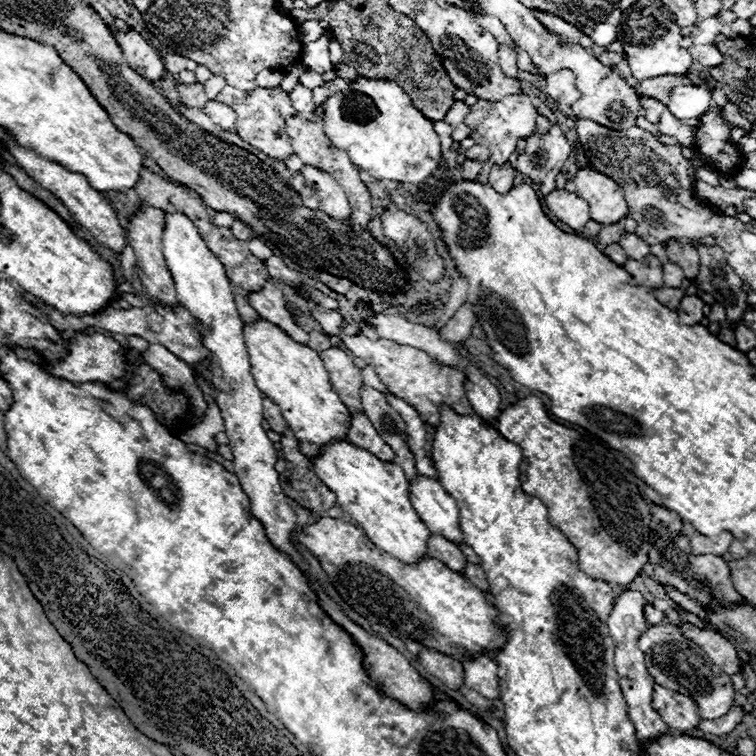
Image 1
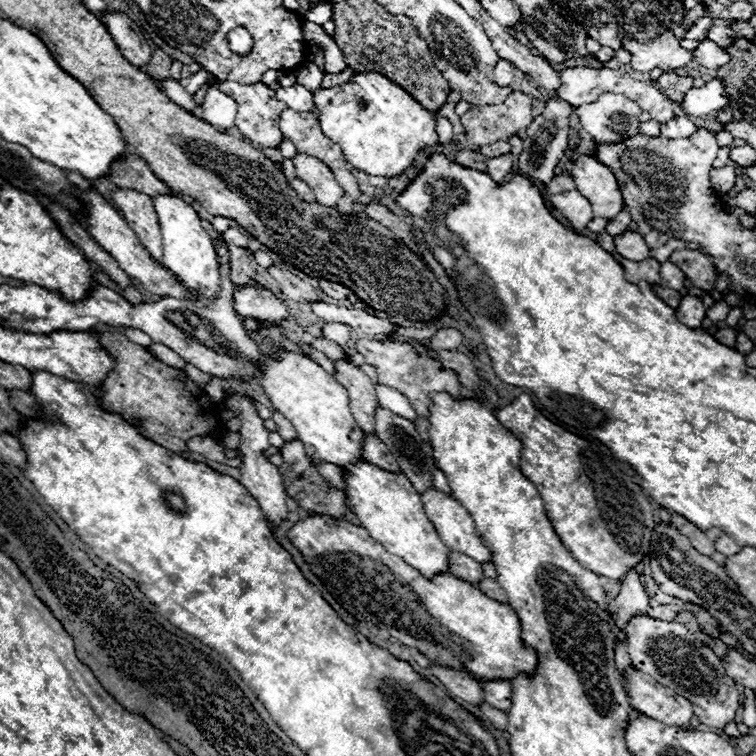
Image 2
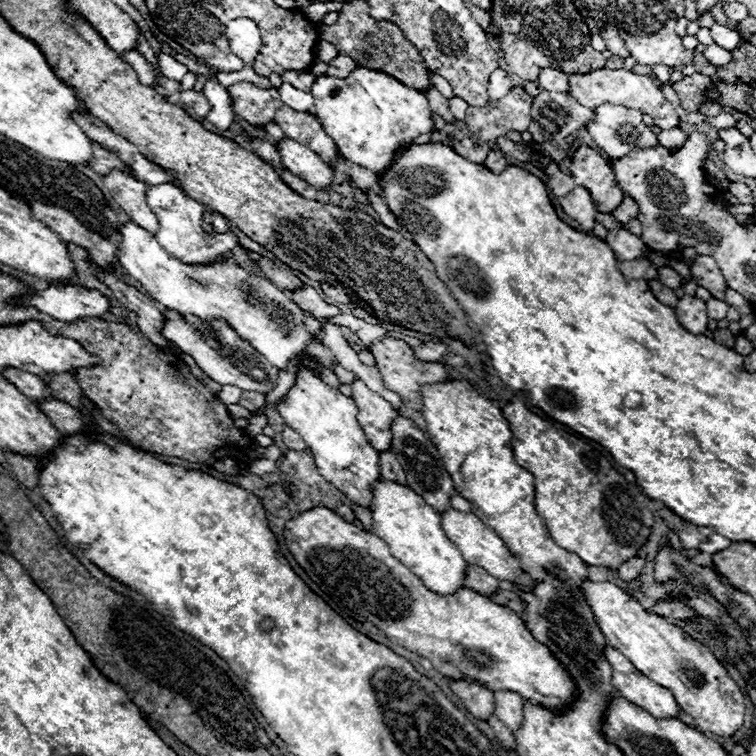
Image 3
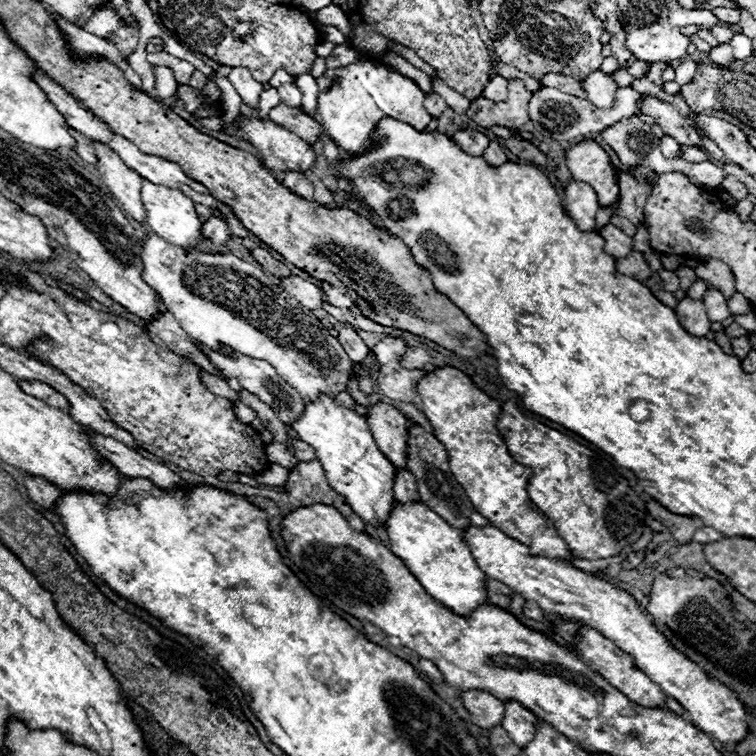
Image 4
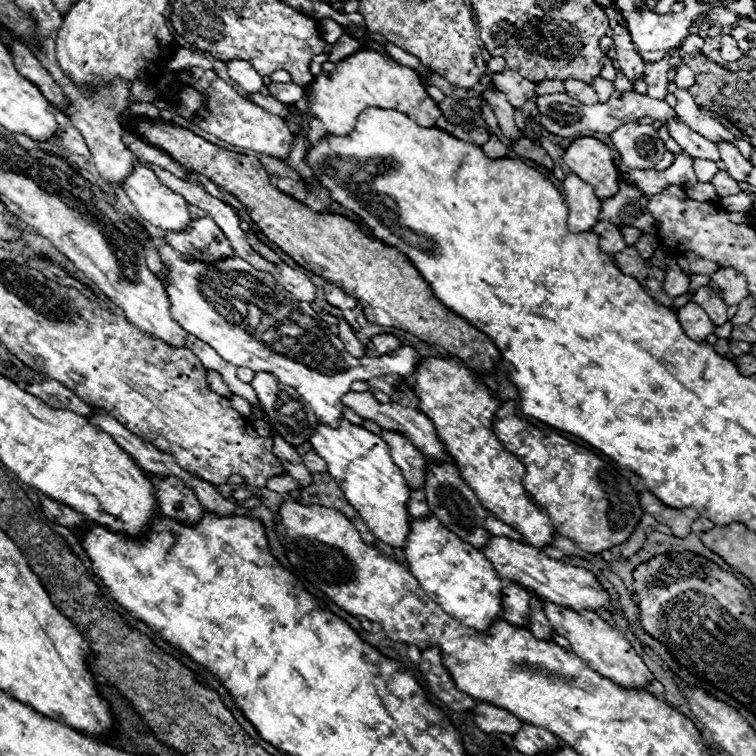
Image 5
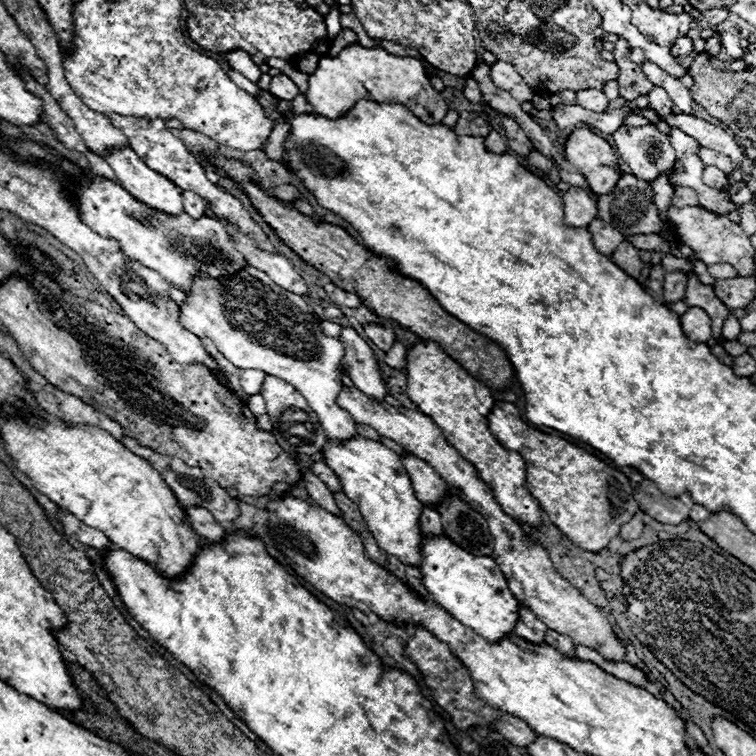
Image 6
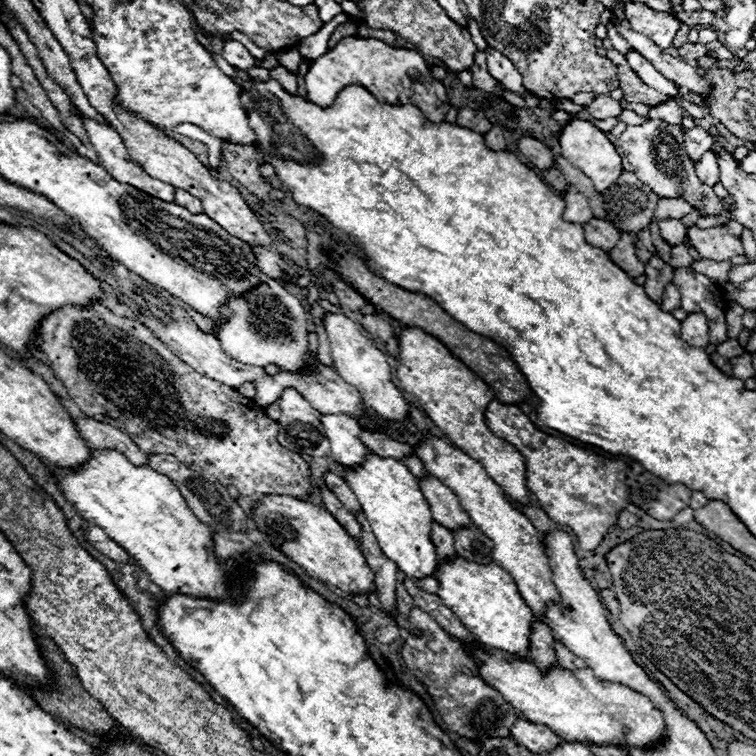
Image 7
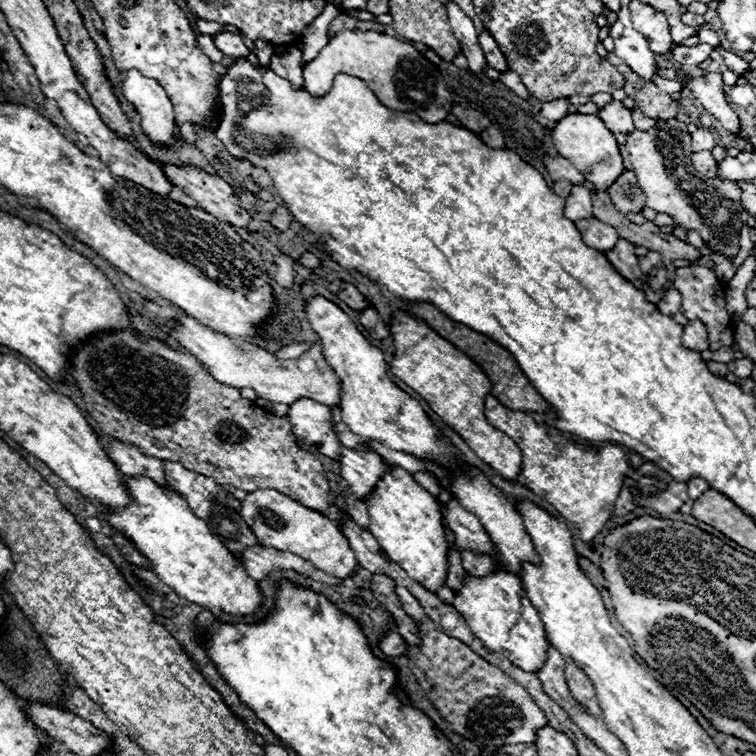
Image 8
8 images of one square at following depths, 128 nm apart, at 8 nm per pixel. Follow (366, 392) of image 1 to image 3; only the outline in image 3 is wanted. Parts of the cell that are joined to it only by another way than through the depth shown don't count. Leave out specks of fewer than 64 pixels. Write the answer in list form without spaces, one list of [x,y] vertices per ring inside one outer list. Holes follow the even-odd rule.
[[[402,416],[392,424],[392,436],[394,436],[392,452],[408,476],[406,478],[408,486],[416,494],[420,494],[432,506],[432,510],[436,510],[438,514],[450,510],[452,508],[450,498],[452,498],[452,494],[456,494],[456,488],[454,488],[450,474],[444,470],[444,462],[438,454],[438,448],[432,444],[432,440],[410,418],[402,418]]]

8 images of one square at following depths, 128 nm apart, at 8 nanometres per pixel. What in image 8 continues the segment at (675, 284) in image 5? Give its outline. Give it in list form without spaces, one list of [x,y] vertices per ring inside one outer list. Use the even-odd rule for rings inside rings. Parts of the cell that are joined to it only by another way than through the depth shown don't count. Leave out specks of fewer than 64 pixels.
[[[668,290],[666,294],[664,294],[664,298],[656,304],[656,308],[658,308],[658,312],[660,314],[666,314],[666,316],[674,316],[678,310],[680,310],[680,304],[682,304],[682,296],[678,294],[678,290]]]

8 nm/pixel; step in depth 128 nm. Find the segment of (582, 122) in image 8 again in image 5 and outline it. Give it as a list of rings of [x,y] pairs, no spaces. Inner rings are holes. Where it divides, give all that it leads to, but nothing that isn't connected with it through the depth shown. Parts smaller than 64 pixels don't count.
[[[590,136],[576,138],[564,154],[566,166],[586,184],[594,186],[594,194],[604,200],[618,192],[620,172],[612,162],[612,150]]]

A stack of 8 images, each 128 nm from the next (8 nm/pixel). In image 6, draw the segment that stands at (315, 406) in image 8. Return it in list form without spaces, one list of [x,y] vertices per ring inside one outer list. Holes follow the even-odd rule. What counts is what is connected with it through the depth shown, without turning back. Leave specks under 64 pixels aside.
[[[268,376],[260,394],[266,400],[266,412],[270,414],[272,422],[274,422],[274,436],[286,452],[290,452],[290,454],[308,454],[308,456],[314,456],[314,454],[322,452],[324,444],[328,442],[326,434],[324,434],[324,428],[318,424],[318,418],[312,412],[312,408],[308,406],[306,398],[294,386],[286,384],[280,378]]]

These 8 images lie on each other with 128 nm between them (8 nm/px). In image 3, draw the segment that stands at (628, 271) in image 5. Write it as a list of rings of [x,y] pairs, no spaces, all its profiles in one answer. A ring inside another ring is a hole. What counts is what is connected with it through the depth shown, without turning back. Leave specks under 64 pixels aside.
[[[636,258],[636,260],[630,260],[630,262],[618,262],[618,270],[624,274],[626,280],[632,280],[632,278],[644,278],[644,280],[650,280],[650,278],[658,278],[658,270],[656,266],[646,260],[646,258]]]

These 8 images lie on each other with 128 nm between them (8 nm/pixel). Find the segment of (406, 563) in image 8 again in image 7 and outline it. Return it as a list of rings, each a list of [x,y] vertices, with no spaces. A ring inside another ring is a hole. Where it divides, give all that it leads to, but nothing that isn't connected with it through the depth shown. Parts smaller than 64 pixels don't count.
[[[370,452],[366,464],[362,464],[362,468],[354,468],[354,472],[346,472],[344,480],[362,504],[364,516],[370,522],[382,552],[394,560],[396,566],[410,578],[420,580],[434,576],[438,568],[438,556],[430,540],[430,528],[434,522],[432,510],[420,490],[418,480],[410,474],[404,462],[394,458],[380,458]]]

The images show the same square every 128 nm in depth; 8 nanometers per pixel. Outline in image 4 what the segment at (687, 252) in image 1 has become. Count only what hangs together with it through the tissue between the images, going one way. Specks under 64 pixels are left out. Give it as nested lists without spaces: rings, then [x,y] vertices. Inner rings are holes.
[[[714,258],[700,260],[700,264],[696,266],[696,276],[706,280],[708,286],[720,290],[722,296],[726,296],[726,300],[730,300],[736,294],[736,278],[730,272],[730,268],[720,260]]]

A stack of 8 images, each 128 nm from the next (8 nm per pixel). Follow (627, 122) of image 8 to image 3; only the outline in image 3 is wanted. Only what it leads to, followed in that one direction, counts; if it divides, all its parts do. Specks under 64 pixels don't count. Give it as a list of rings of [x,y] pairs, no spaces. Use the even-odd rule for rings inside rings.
[[[542,68],[540,76],[538,76],[538,84],[544,90],[558,90],[558,92],[568,92],[568,88],[570,88],[568,74],[554,70],[554,68]]]

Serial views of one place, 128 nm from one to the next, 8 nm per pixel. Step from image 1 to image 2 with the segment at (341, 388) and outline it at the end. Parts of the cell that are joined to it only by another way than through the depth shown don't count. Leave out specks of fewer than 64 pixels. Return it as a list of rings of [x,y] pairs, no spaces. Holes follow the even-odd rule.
[[[340,360],[334,364],[336,380],[348,390],[350,396],[350,410],[358,422],[358,426],[366,434],[376,434],[374,430],[374,416],[378,408],[378,396],[370,382],[370,378],[358,368]]]

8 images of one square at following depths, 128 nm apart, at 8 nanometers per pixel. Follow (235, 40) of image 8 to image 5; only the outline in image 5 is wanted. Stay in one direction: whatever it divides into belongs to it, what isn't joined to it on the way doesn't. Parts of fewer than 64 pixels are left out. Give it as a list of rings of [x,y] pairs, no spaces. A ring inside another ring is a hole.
[[[230,60],[228,74],[240,86],[240,90],[246,94],[258,92],[262,88],[262,76],[246,60]]]

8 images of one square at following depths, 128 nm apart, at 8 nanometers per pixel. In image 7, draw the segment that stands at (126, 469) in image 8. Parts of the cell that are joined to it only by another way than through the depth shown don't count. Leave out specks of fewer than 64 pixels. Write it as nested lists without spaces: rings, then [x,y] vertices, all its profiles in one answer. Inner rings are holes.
[[[74,418],[80,434],[84,440],[98,450],[108,450],[114,448],[122,452],[134,466],[144,466],[148,464],[148,454],[144,454],[124,432],[120,432],[114,426],[106,426],[94,418]]]

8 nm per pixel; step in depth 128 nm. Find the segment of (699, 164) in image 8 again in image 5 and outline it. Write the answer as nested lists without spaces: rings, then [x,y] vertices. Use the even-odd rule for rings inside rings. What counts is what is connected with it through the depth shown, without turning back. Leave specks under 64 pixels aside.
[[[720,170],[714,178],[712,178],[712,186],[716,190],[718,196],[730,196],[730,194],[738,194],[738,182],[734,178],[730,178],[724,170]]]

